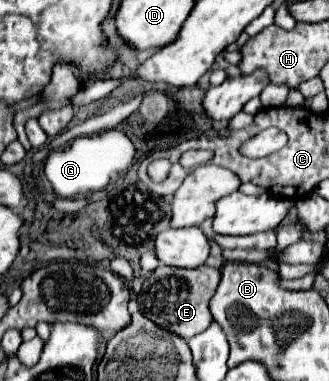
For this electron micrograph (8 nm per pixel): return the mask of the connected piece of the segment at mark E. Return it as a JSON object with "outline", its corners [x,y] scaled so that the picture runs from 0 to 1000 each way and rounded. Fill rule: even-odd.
{"outline":[[[486,698],[456,730],[438,735],[432,761],[419,766],[426,819],[456,835],[468,850],[498,856],[511,871],[547,882],[553,892],[578,892],[602,871],[620,871],[644,850],[644,829],[632,814],[632,787],[650,772],[669,740],[669,709],[608,698],[584,709]],[[608,719],[608,745],[602,745]]]}

